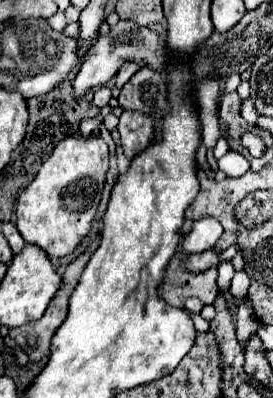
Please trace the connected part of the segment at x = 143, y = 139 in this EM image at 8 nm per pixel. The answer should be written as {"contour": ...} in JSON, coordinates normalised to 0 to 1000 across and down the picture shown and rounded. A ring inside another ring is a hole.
{"contour":[[[480,276],[443,281],[429,327],[443,337],[443,367],[458,377],[458,392],[473,402],[524,372],[538,372],[546,357],[575,342],[568,302],[524,281],[480,281]]]}

